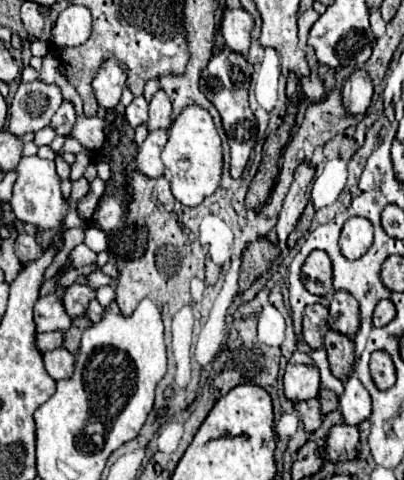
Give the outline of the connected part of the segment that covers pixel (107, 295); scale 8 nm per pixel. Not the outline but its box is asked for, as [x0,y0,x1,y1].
[96,287,114,307]

